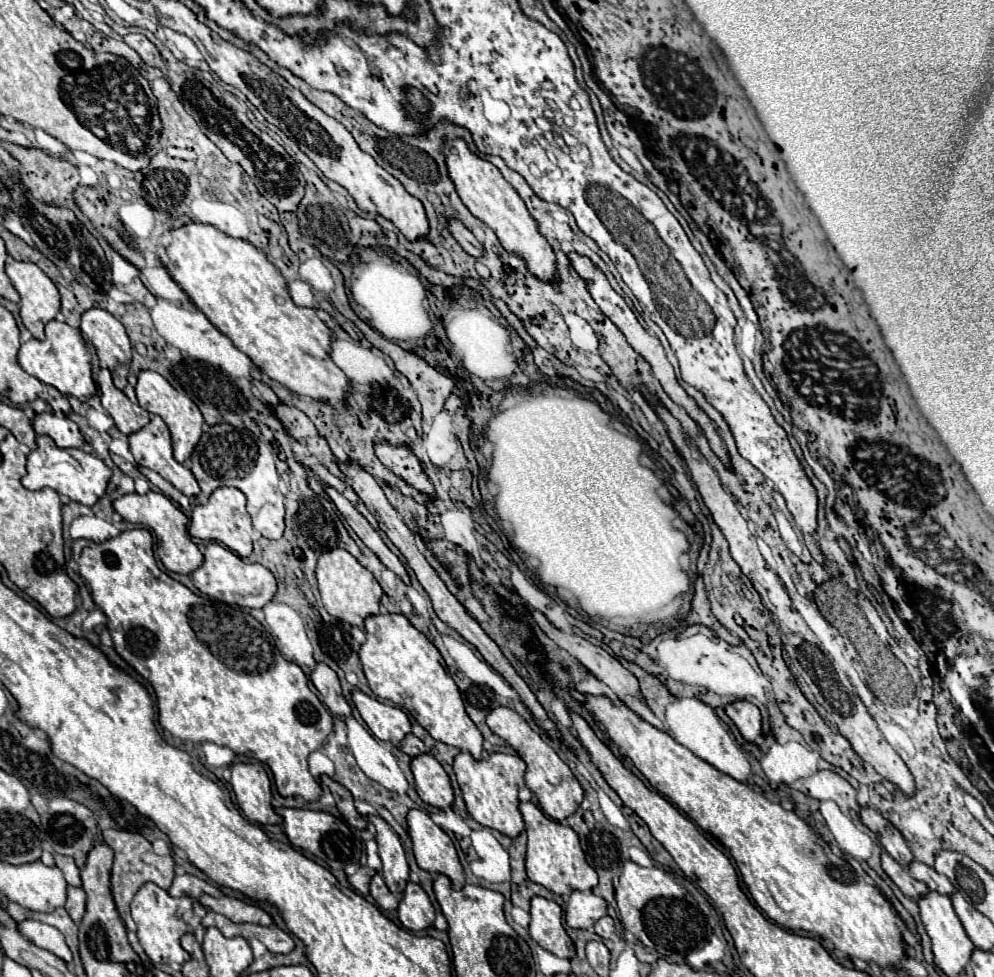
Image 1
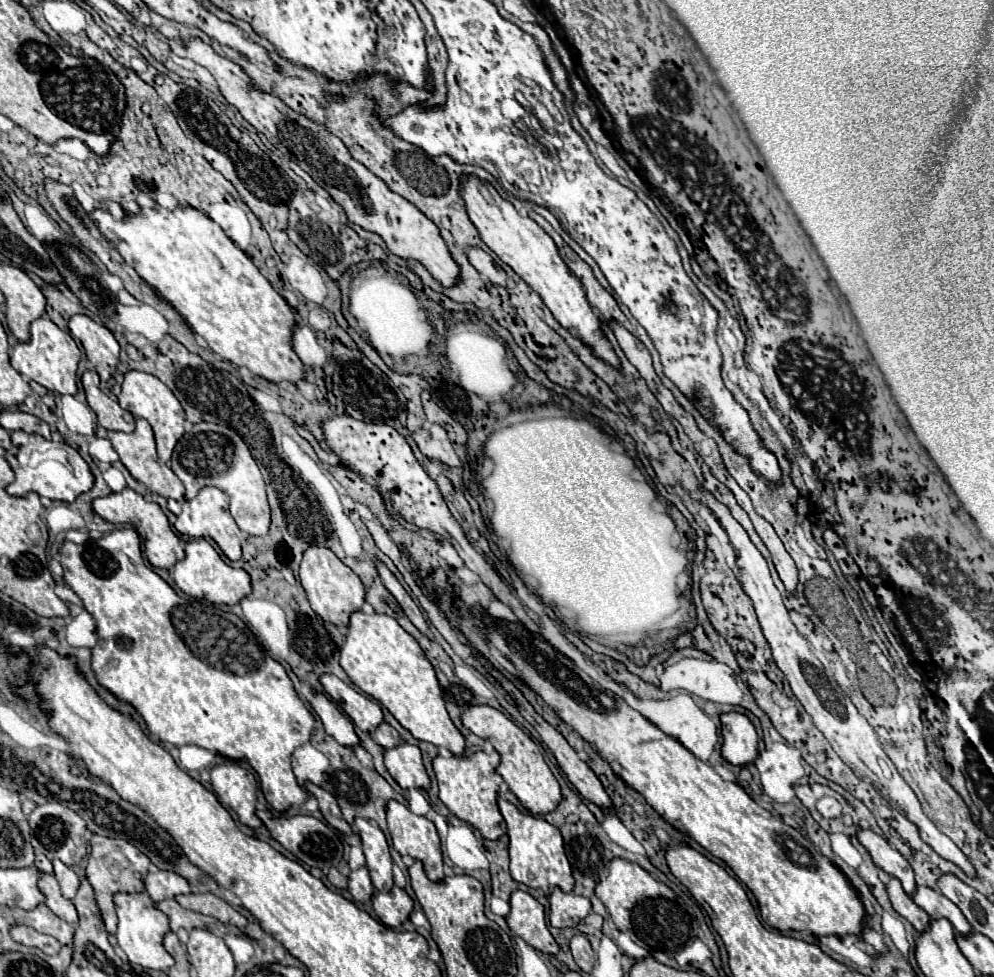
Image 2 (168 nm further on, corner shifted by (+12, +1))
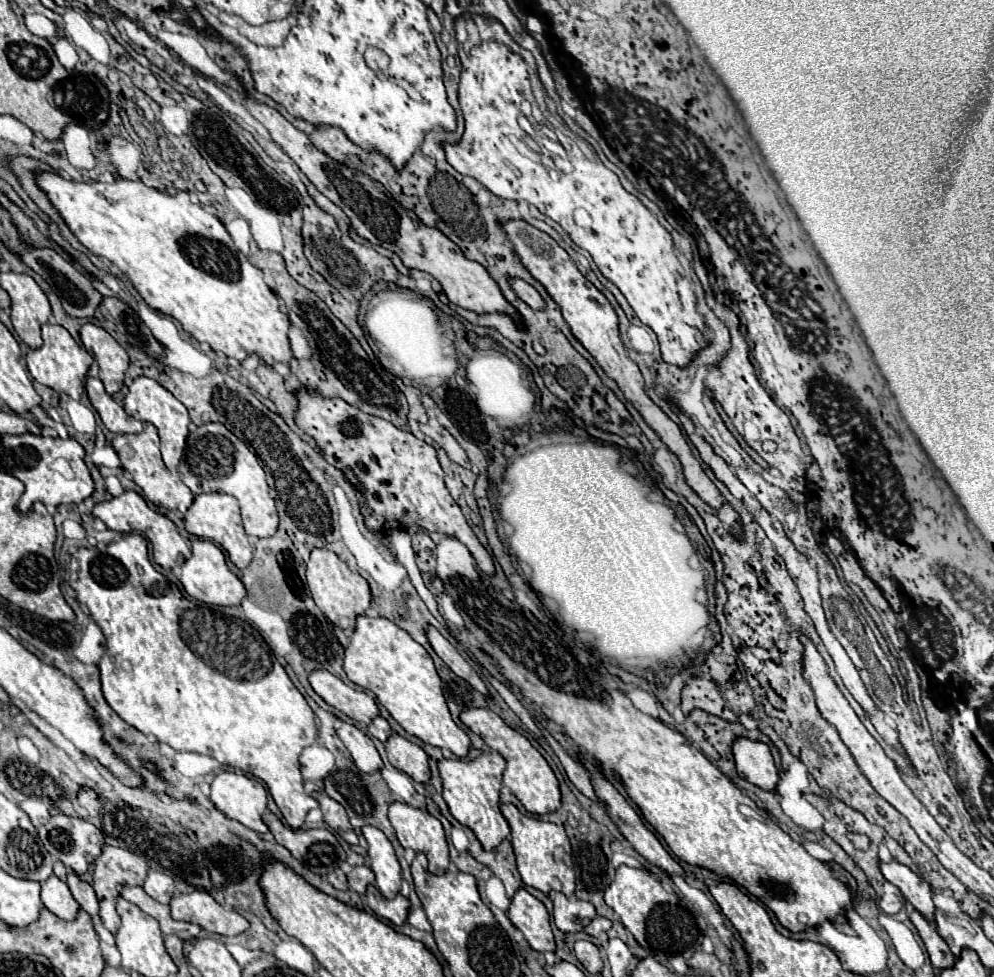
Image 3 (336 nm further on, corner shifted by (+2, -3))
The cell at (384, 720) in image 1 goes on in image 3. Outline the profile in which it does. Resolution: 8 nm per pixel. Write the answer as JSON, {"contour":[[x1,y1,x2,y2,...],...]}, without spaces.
{"contour":[[313,670,309,674,309,684,329,706,341,710,355,722,369,724,375,716,379,716,377,704,367,692,347,686,327,670]]}

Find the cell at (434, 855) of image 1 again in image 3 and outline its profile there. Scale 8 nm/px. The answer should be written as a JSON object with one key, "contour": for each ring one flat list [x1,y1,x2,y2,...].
{"contour":[[393,802,389,806,389,820,397,832,403,848,413,848,423,852,429,860,431,874,443,874,449,866,449,850,441,822,403,802]]}

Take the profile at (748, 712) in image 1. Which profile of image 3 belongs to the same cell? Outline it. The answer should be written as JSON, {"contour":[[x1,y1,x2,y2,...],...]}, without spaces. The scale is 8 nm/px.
{"contour":[[739,738,733,746,733,754,737,762,737,772,743,780,769,792,777,788,779,772,773,764,773,756,767,744,753,742,749,738]]}

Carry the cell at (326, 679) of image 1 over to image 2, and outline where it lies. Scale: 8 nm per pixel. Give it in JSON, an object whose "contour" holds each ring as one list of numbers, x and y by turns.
{"contour":[[315,690,313,700,309,704,315,710,315,714,321,718,321,722,325,726,325,732,329,736,333,736,339,744,343,744,343,746,359,744,359,738,357,738,357,734,353,730,351,720,323,692]]}

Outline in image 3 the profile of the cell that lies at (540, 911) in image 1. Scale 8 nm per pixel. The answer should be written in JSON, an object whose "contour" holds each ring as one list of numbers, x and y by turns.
{"contour":[[519,888,511,898,511,906,507,910,509,920,519,928,529,942,529,946,537,952,555,950,555,940,551,932,551,920,547,908,541,900,531,896,525,888]]}

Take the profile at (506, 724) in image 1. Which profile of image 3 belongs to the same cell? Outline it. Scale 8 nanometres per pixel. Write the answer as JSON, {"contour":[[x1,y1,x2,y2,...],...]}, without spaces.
{"contour":[[471,708,461,712,461,722,471,728,477,736,485,740,487,746,497,750,505,760,507,768,503,772,503,784,517,796,517,800,525,806,527,812,531,814,549,814,561,806,561,792,559,792,559,782,549,768,547,760,531,746,531,742,515,732,511,726,507,726,493,710,489,708]]}

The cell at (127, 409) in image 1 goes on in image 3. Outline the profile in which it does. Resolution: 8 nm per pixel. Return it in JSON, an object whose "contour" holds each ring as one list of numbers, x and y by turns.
{"contour":[[87,378,87,396,89,402,93,404,93,408,99,412,101,422,105,424,105,428,113,434,137,434,143,430,143,422,131,418,129,414,125,414,123,406,117,404,103,388,103,382,99,378]]}

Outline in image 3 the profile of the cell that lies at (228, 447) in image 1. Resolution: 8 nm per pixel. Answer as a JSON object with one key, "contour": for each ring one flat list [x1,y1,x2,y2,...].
{"contour":[[207,422,203,426,191,428,183,460,179,464,179,474,183,484,193,494,203,492,223,492,231,494,239,500,243,526,249,536,273,536,279,524,275,500,269,496,269,486,265,480,265,472,253,448,231,434,219,422]]}

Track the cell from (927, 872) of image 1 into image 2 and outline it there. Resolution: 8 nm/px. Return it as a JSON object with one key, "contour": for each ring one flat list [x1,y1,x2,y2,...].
{"contour":[[917,884,915,894,911,898,929,914,929,918,947,918,959,934,971,932,971,926,961,914,961,910,951,900,947,900,939,890,929,888,925,884]]}

